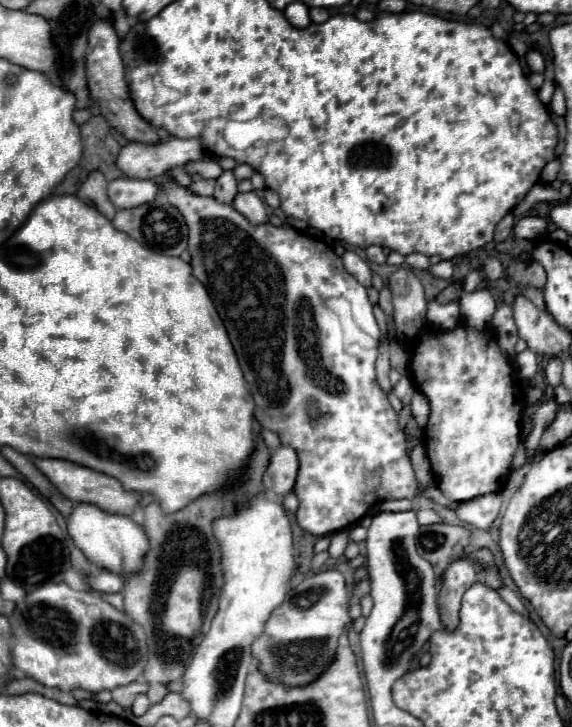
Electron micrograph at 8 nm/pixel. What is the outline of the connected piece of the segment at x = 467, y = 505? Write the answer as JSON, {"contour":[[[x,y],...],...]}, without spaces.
{"contour":[[[490,493],[490,495],[482,495],[470,501],[462,501],[456,507],[456,515],[460,517],[460,521],[474,525],[476,529],[488,531],[490,525],[494,523],[494,519],[498,517],[500,511],[500,495],[498,493]]]}

